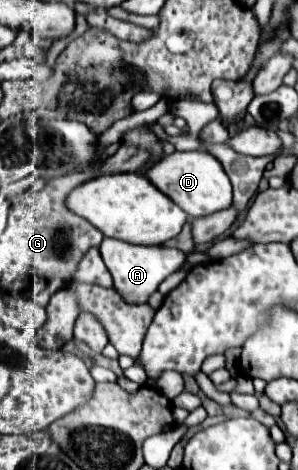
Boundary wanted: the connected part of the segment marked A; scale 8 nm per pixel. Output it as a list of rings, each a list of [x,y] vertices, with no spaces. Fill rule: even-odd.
[[[103,238],[99,252],[113,276],[115,290],[121,294],[121,298],[127,304],[147,304],[151,294],[155,294],[155,290],[159,288],[159,284],[169,274],[177,272],[185,262],[185,254],[179,250],[163,248],[163,246],[137,246],[137,244],[129,244],[113,238]]]

